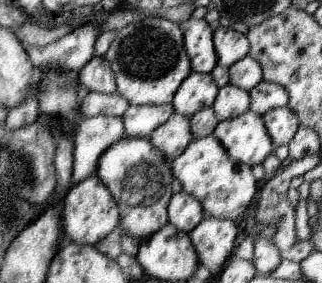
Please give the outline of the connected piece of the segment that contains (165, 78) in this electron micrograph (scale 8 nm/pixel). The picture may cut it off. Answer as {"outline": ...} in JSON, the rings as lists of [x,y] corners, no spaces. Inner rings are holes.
{"outline":[[[160,16],[146,17],[137,24],[128,23],[125,28],[118,30],[116,39],[110,45],[104,58],[110,62],[117,84],[117,92],[120,93],[130,105],[168,105],[173,102],[176,92],[182,82],[191,74],[191,63],[183,42],[181,26],[167,21]]]}

